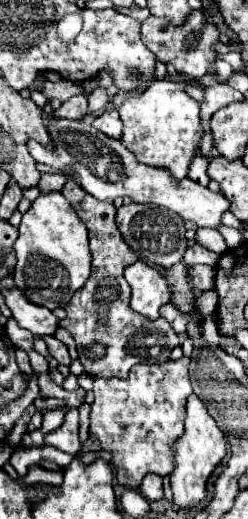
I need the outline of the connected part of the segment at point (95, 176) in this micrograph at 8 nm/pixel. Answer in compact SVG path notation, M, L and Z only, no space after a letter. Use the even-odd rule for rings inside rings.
M52 118L48 132L52 136L54 150L46 150L36 140L30 140L28 142L30 154L42 164L66 170L70 174L74 168L74 174L72 174L74 180L80 182L80 186L98 200L114 200L118 196L120 198L128 196L134 202L164 206L180 214L184 220L194 222L200 228L220 228L222 214L230 208L230 202L222 192L212 192L208 186L200 186L190 178L183 178L180 182L176 182L166 170L136 162L136 158L132 158L132 152L126 150L120 144L120 140L114 140L114 138L108 138L106 134L96 132L90 124L80 126L76 120Z

